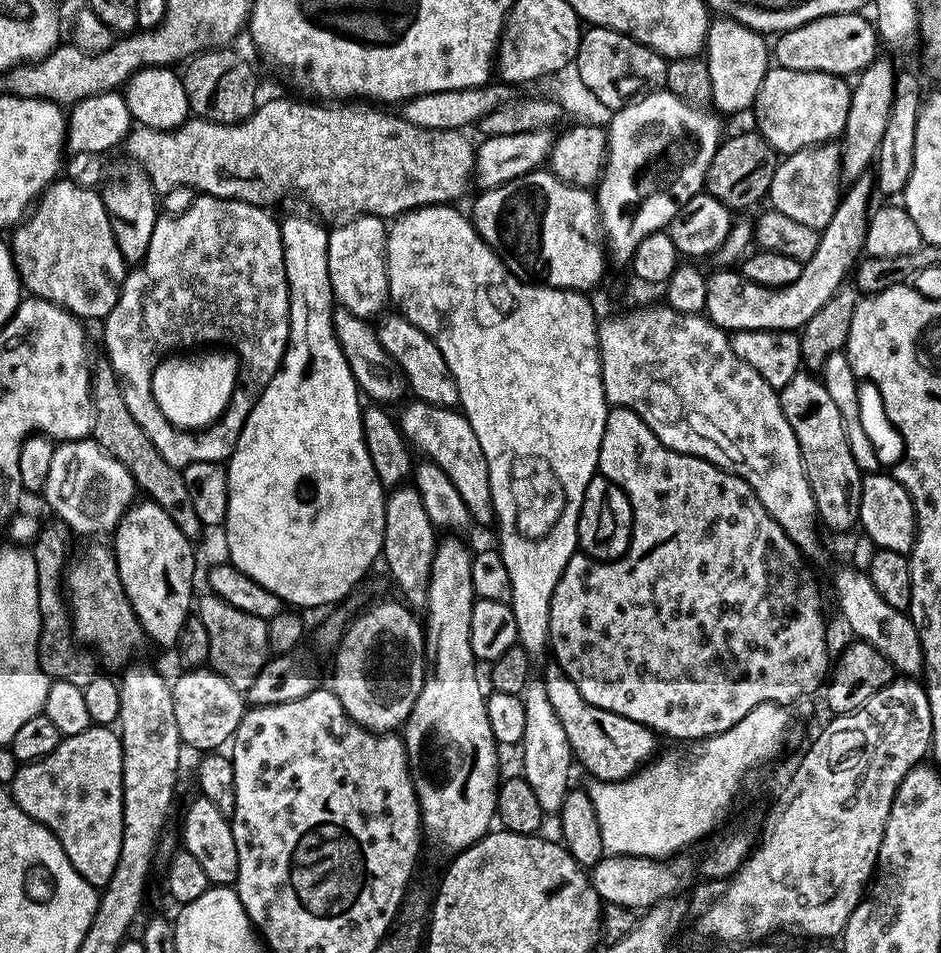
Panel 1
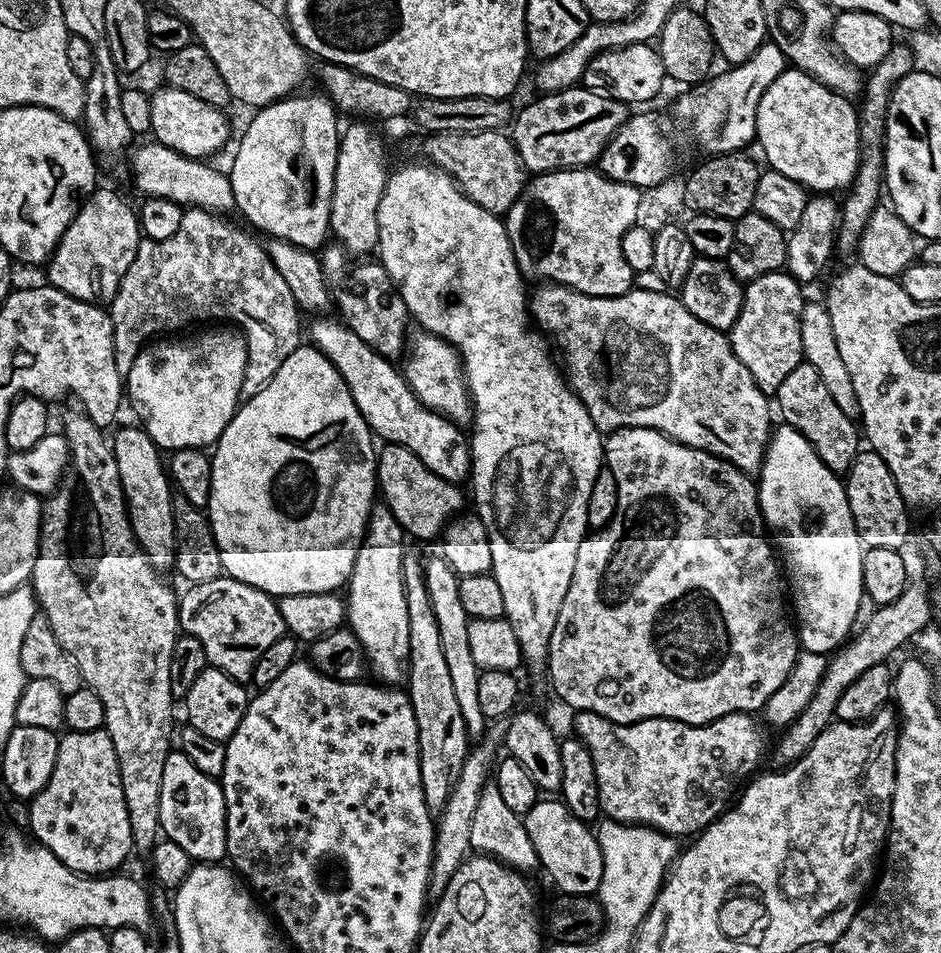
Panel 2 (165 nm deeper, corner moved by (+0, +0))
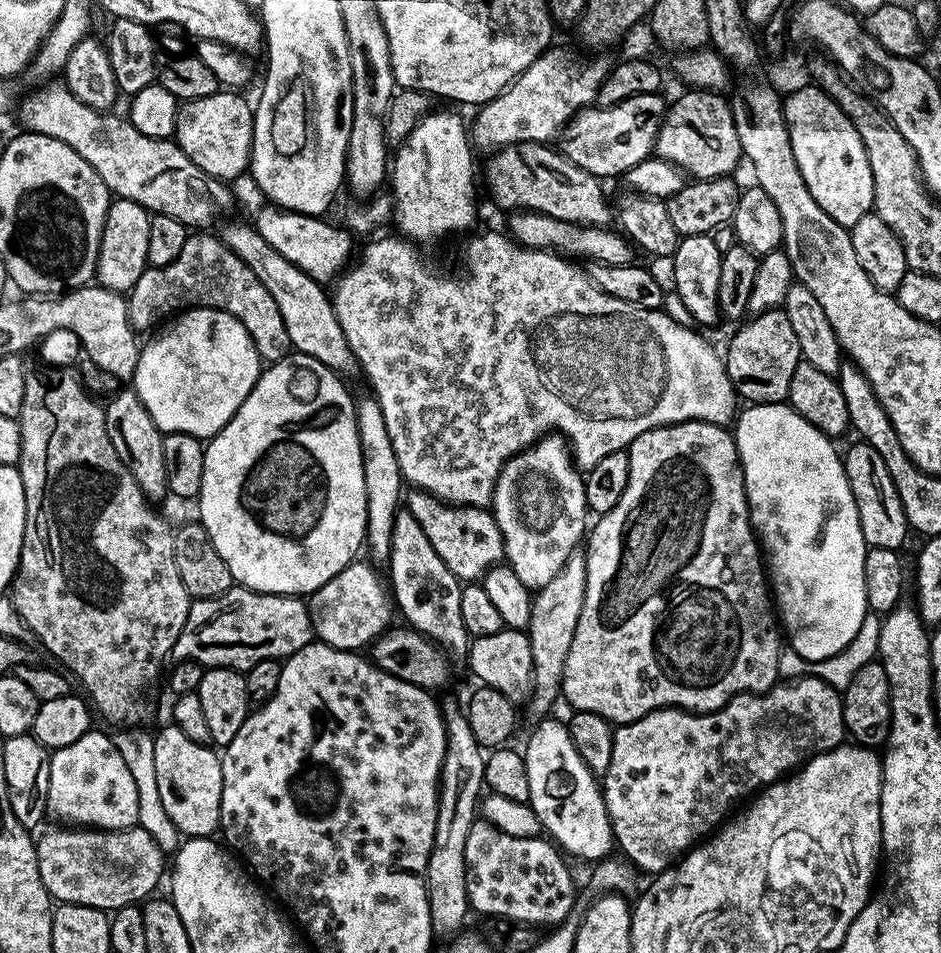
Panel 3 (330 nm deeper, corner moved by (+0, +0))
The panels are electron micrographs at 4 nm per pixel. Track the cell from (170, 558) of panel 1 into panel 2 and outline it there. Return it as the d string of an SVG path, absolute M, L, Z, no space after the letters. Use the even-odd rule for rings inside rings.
M135 427L115 429L116 437L110 440L112 453L118 462L118 478L122 482L124 500L128 504L130 526L140 549L148 555L148 561L154 567L167 570L176 563L176 531L172 513L174 488L165 461L160 461L161 449L157 448L143 427Z

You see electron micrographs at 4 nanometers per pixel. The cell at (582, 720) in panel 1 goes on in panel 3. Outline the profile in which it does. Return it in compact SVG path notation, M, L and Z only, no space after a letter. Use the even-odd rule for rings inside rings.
M807 675L795 682L777 682L763 694L744 692L734 696L716 712L660 708L634 722L619 725L614 731L610 770L602 777L615 847L624 851L623 859L633 869L641 868L647 874L655 874L671 868L697 841L707 837L743 796L759 793L787 777L809 757L845 743L843 705L837 689L819 676Z

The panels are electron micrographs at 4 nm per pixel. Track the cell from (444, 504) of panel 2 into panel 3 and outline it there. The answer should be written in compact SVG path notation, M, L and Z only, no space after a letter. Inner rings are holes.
M412 490L406 496L406 511L414 514L418 526L430 538L430 546L446 562L450 574L462 582L480 582L485 572L504 560L504 539L498 522L488 508L468 508L464 504L445 504L434 494Z

